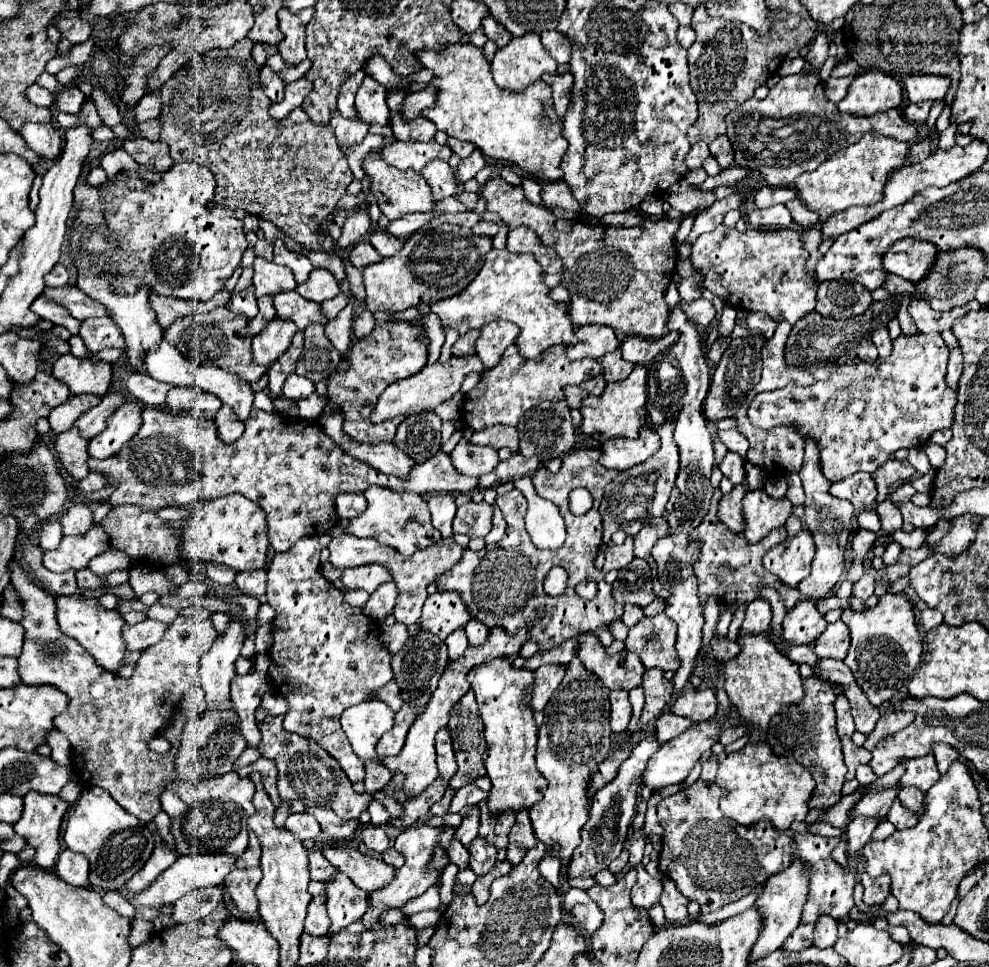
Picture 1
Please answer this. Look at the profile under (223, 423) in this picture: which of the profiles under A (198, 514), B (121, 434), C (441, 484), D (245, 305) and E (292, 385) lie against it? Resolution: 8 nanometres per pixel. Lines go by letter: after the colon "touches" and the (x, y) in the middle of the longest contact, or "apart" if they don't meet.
A: apart
B: apart
C: touches (220, 439)
D: apart
E: apart

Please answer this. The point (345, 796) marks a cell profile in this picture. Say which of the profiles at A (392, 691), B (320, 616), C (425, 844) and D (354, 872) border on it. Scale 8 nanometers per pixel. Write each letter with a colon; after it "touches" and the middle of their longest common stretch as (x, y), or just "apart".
A: apart
B: touches (320, 746)
C: apart
D: apart

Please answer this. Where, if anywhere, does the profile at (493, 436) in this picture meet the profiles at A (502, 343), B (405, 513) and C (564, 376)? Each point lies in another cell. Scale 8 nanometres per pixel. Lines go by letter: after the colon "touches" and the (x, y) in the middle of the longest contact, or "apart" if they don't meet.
A: apart
B: apart
C: touches (495, 424)

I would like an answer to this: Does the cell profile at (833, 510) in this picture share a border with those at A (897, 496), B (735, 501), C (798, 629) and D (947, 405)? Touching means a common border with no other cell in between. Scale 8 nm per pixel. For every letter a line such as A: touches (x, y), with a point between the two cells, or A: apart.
A: apart
B: apart
C: touches (808, 599)
D: touches (819, 460)

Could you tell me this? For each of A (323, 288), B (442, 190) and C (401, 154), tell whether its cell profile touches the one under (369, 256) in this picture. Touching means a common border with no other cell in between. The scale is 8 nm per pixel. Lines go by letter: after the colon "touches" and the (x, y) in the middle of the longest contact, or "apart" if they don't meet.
A: apart
B: apart
C: apart

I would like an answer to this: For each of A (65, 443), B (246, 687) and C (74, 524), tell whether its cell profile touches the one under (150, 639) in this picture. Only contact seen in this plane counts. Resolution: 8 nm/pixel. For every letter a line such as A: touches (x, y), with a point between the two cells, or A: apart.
A: apart
B: apart
C: apart

